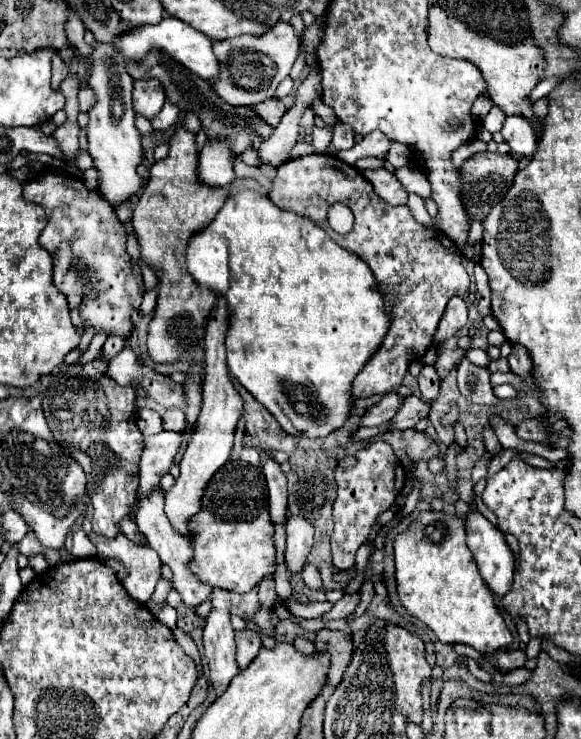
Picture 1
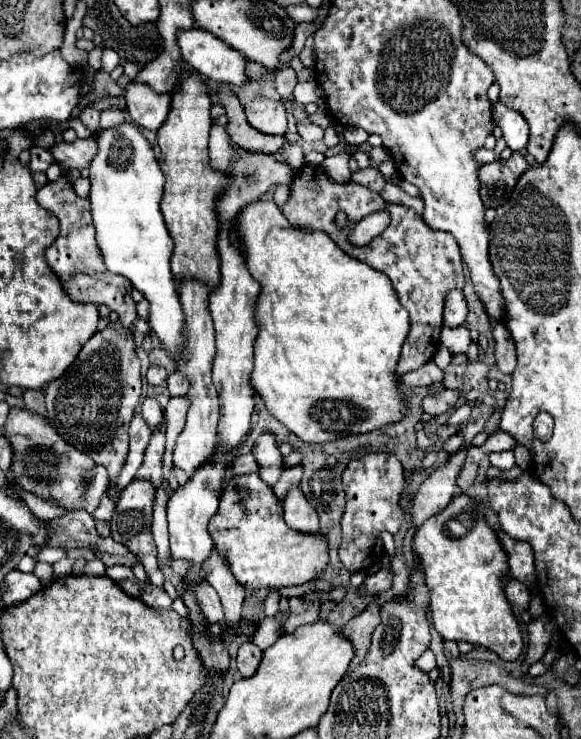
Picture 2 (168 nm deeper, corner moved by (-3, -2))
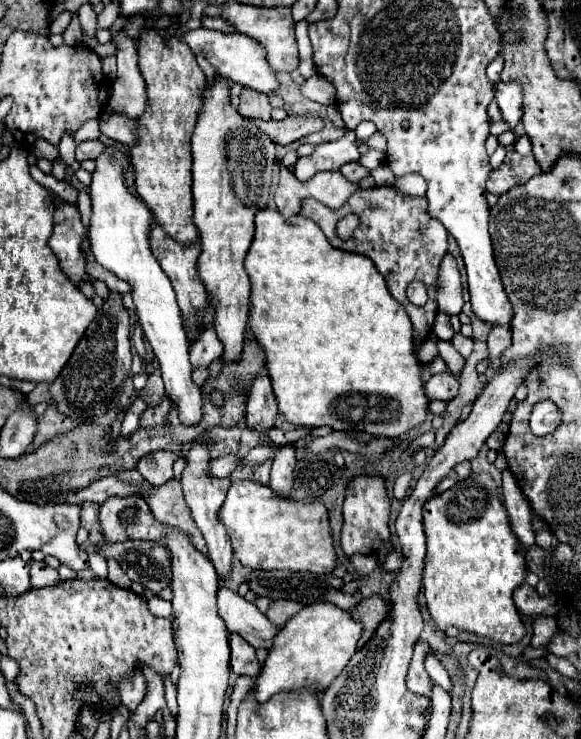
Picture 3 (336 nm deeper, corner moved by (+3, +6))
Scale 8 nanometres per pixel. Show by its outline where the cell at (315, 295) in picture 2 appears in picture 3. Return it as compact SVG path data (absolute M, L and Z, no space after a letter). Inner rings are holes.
M272 208L256 212L256 234L246 256L246 272L252 280L248 330L266 354L278 410L290 424L304 428L330 426L386 438L406 434L426 420L428 410L406 310L392 298L368 256L334 248L320 226L302 216L296 218L286 220Z

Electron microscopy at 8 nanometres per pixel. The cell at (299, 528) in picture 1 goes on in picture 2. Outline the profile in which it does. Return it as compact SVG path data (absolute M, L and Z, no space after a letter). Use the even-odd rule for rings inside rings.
M292 484L284 498L284 520L290 528L302 532L318 532L318 514L306 500L298 484Z

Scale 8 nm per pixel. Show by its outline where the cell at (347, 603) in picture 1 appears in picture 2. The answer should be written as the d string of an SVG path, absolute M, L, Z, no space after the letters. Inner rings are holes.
M382 568L378 570L374 576L368 576L364 580L364 586L362 586L362 592L374 596L374 594L380 594L384 590L388 590L392 586L392 570L390 568Z

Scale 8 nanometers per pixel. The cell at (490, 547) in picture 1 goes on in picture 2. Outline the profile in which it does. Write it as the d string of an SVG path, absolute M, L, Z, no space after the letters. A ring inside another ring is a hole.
M508 580L508 582L506 582L506 596L508 596L508 600L510 600L512 606L518 606L520 610L528 610L530 590L528 590L522 582Z

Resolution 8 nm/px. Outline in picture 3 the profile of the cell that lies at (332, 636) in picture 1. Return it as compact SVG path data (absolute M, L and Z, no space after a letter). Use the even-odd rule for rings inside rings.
M374 594L374 596L362 600L358 606L354 606L350 610L350 614L354 616L356 622L362 624L362 636L358 640L358 650L360 650L372 638L374 630L378 628L378 624L386 618L388 604L378 594Z

